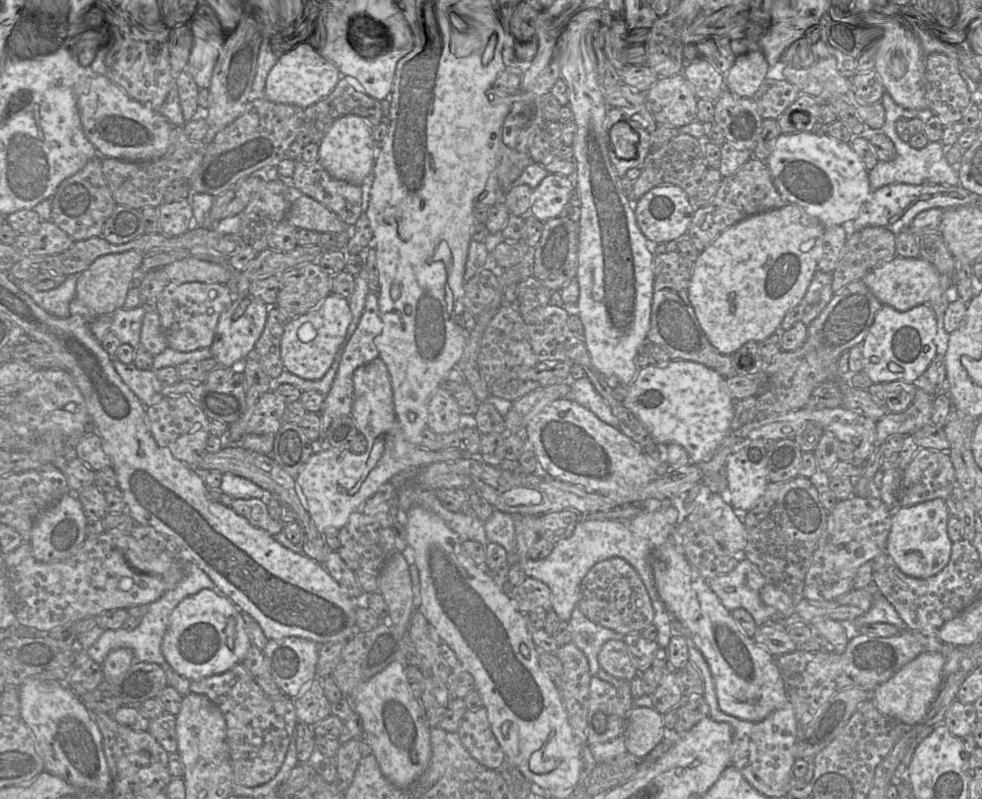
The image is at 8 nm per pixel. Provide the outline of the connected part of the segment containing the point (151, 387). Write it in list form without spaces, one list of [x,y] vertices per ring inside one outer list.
[[[112,358],[112,365],[122,381],[138,397],[145,407],[158,403],[163,385],[153,370],[139,370],[133,363],[123,364]]]

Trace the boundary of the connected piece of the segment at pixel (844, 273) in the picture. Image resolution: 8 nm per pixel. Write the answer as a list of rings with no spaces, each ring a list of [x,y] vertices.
[[[868,226],[848,237],[832,273],[833,294],[894,258],[897,255],[895,236],[885,227]]]

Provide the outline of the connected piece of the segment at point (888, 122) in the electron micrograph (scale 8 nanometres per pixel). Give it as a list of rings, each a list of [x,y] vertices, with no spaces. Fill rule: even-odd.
[[[885,91],[881,99],[885,109],[885,123],[881,132],[887,135],[894,143],[896,156],[890,161],[879,161],[874,168],[868,171],[869,180],[872,190],[878,189],[892,183],[905,184],[945,184],[951,186],[960,185],[958,167],[950,165],[946,159],[946,146],[941,141],[929,143],[921,149],[912,147],[899,136],[896,130],[896,122],[900,118],[914,118],[918,116],[919,111],[909,110],[898,105],[891,95]]]

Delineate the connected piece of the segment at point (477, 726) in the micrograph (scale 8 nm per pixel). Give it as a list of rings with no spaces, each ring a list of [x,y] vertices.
[[[485,708],[467,710],[457,733],[470,755],[486,769],[498,770],[507,760],[491,729]]]

